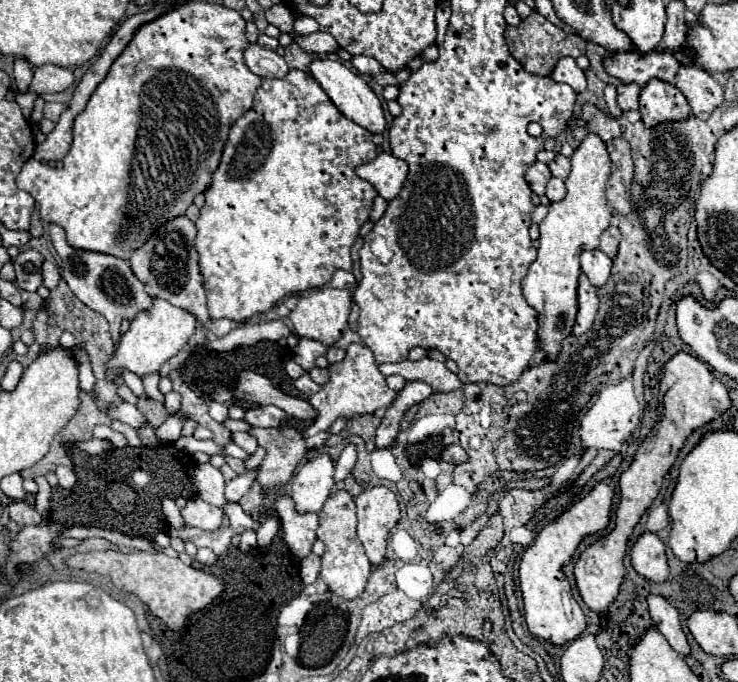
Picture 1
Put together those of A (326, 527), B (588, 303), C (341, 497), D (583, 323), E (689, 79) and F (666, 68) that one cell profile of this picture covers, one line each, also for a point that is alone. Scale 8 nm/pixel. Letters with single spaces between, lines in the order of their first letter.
A C
B D
E
F

